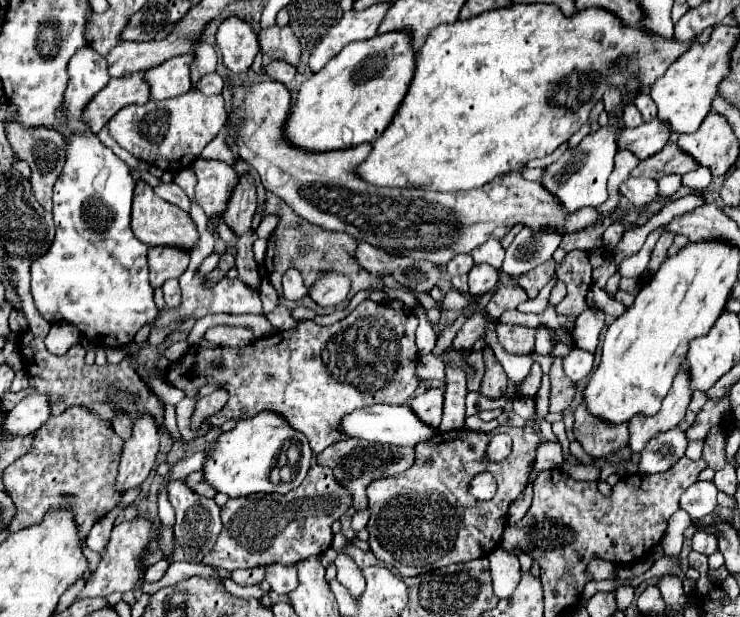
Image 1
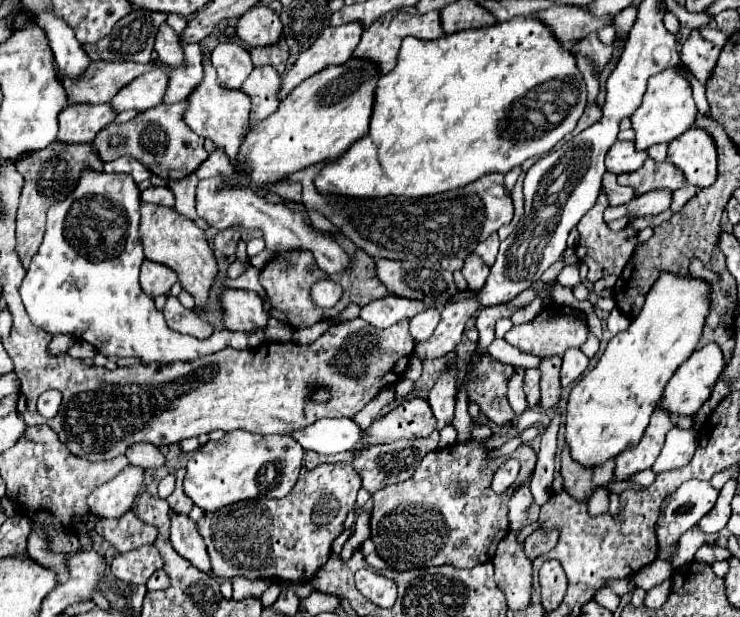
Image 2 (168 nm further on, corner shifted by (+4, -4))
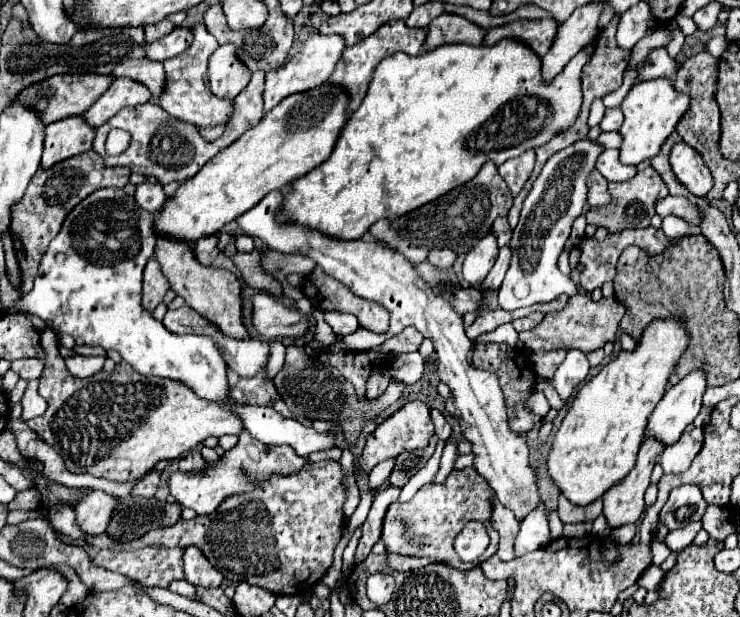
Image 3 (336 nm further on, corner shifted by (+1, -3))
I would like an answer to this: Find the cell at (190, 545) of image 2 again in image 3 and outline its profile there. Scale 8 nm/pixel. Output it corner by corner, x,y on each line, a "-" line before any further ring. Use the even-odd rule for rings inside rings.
196,547
184,549
184,573
188,583
192,583
194,587
206,587
206,589
220,587
224,579
222,573
216,571

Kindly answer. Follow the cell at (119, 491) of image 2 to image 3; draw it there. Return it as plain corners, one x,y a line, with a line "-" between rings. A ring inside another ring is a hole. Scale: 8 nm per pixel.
94,491
76,505
76,525
86,535
100,535
106,531
114,507
114,497
106,495
104,491

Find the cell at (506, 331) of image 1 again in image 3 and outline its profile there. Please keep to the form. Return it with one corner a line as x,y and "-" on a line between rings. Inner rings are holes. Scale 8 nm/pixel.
578,293
570,297
568,305
560,313
546,315
544,321
536,329
520,333
520,341
528,349
532,349
532,353
546,353
552,349
564,349
564,351
578,349
578,351
590,353
590,351
602,349
606,341
616,341
618,325
622,317
624,317
624,305
616,297
592,301
590,295

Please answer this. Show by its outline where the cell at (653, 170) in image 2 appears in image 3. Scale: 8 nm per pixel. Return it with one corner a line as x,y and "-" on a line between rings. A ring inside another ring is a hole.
644,169
642,173
638,173
634,179
626,181
626,183
608,183
608,193
612,193
612,201
604,207
590,207
584,215
588,225
594,227
606,227
608,233
618,233
624,229
644,229
650,225
650,219
656,215
654,207
656,201
668,195
666,183
662,181
662,177
652,169

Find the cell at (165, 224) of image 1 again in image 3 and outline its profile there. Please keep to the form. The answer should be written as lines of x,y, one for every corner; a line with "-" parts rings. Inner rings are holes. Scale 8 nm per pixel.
158,237
154,257
158,259
162,273
166,275
172,291
180,295
188,307
192,307
202,317
212,321
228,337
248,339
248,331
242,323
242,297
240,297
242,285
234,273
226,269
212,269
212,267
200,265
192,253
192,243
184,243
184,241

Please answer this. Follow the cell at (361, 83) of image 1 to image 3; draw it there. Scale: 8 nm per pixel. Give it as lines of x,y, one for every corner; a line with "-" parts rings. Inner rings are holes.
320,85
314,91
310,89
284,99
256,127
248,129
238,141
208,161
192,181
180,183
158,217
154,217
154,233
180,241
198,241
216,235
264,195
282,189
326,161
348,119
346,105
348,95
334,85

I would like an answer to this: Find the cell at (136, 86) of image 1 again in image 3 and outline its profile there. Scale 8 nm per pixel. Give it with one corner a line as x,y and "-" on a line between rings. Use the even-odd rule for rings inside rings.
80,115
68,117
44,127
44,153
40,165
44,169
64,161
68,157
80,155
92,149
92,137
96,129
86,125

